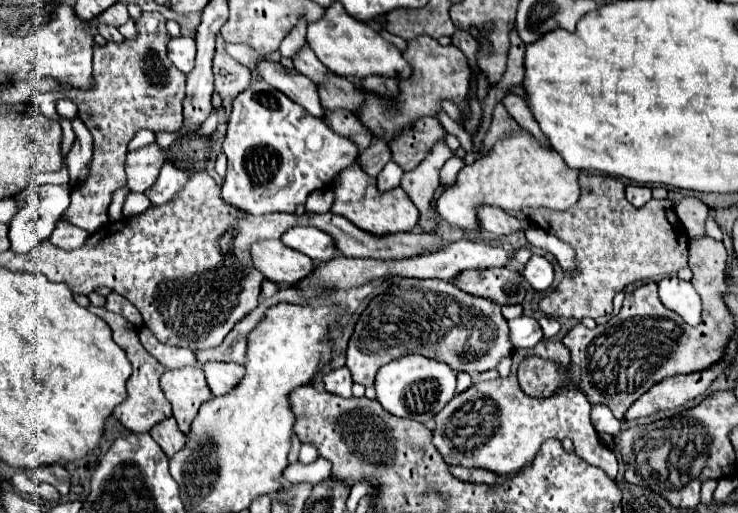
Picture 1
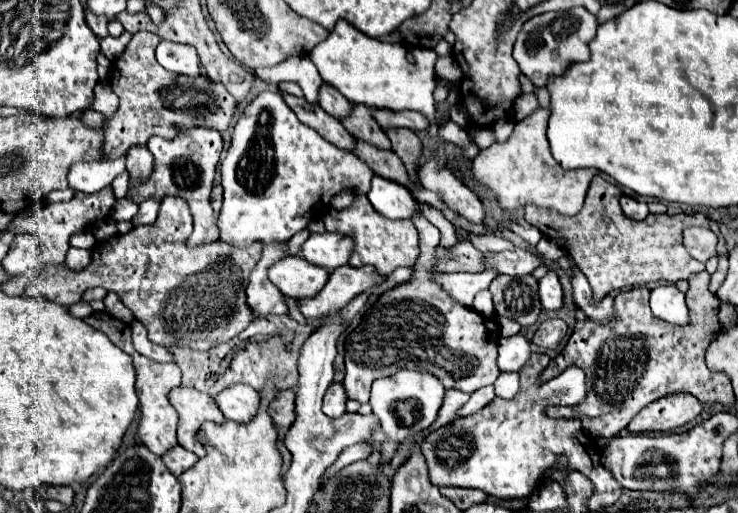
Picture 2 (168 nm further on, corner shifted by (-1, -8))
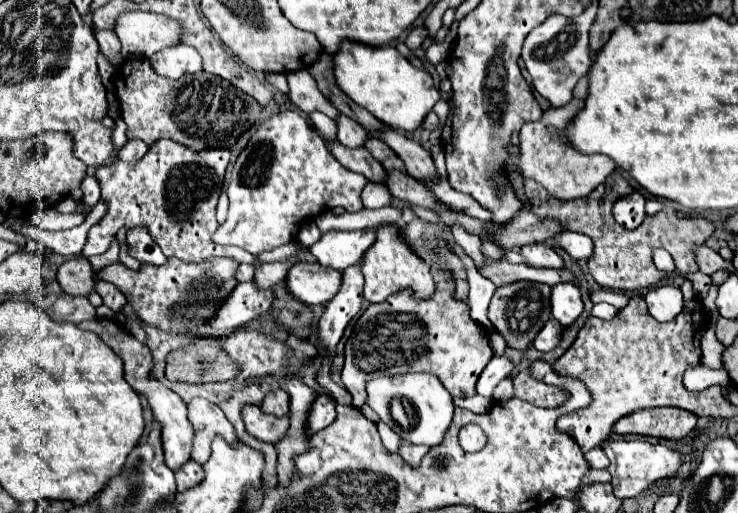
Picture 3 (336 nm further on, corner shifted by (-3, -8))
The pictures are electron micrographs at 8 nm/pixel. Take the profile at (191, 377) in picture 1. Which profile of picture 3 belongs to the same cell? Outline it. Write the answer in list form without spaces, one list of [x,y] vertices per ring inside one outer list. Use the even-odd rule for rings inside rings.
[[[194,398],[188,404],[188,420],[194,426],[194,442],[192,442],[192,460],[204,464],[210,458],[210,442],[214,436],[222,436],[226,442],[236,440],[234,426],[228,422],[220,406]]]

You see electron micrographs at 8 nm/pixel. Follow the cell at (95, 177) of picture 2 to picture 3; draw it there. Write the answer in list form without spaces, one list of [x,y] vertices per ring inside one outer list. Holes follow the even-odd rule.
[[[94,174],[84,176],[84,180],[80,184],[80,190],[84,192],[84,202],[88,202],[90,208],[100,200],[100,182],[98,182],[98,178]]]

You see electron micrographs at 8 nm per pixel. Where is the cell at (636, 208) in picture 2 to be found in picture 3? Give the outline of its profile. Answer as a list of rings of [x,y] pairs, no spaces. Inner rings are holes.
[[[632,192],[630,196],[624,196],[614,204],[614,218],[624,228],[640,226],[644,216],[644,196],[640,192]]]

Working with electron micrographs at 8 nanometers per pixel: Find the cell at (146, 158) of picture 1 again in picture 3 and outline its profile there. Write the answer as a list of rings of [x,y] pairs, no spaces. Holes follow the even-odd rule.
[[[132,140],[132,142],[126,142],[126,146],[118,152],[118,158],[124,160],[124,162],[136,162],[136,160],[140,160],[146,152],[148,152],[148,144],[146,144],[146,142]]]

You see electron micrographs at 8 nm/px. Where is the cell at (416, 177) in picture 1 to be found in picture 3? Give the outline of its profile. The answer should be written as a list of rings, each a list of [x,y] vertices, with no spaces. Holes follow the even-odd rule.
[[[438,262],[432,264],[430,274],[436,284],[436,292],[430,298],[420,300],[412,290],[400,290],[390,294],[386,302],[370,304],[358,318],[346,342],[346,364],[342,370],[342,382],[352,394],[356,408],[366,404],[366,382],[382,374],[430,372],[440,378],[452,396],[466,398],[476,394],[476,382],[494,356],[488,332],[470,318],[470,306],[454,296],[456,282],[452,274]]]

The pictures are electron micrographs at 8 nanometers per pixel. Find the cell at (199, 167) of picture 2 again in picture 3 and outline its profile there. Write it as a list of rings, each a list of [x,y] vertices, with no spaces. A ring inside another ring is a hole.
[[[158,140],[140,162],[132,164],[118,160],[108,168],[98,168],[96,178],[100,178],[102,198],[110,206],[108,214],[90,228],[82,254],[88,258],[94,254],[104,254],[110,248],[112,236],[126,224],[128,230],[132,226],[148,226],[166,256],[176,256],[188,262],[202,262],[212,256],[228,256],[248,264],[254,262],[254,256],[246,250],[212,242],[212,234],[218,228],[216,202],[222,192],[228,162],[228,148],[194,150],[180,142]]]

